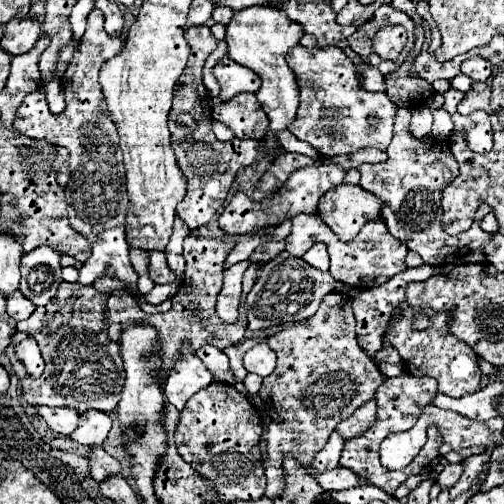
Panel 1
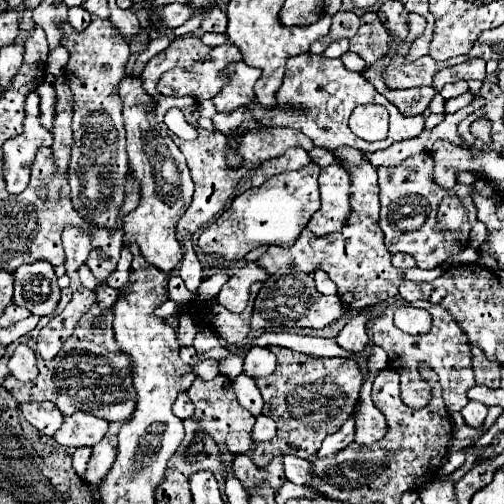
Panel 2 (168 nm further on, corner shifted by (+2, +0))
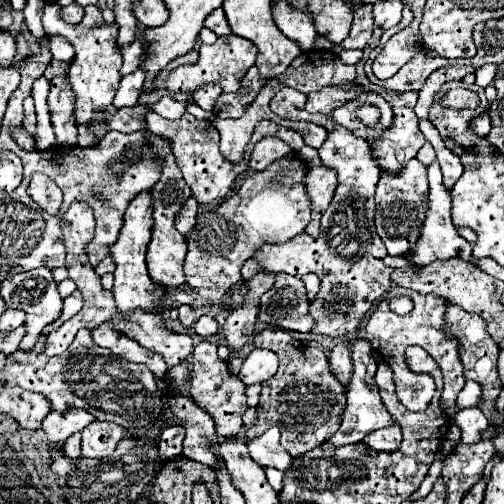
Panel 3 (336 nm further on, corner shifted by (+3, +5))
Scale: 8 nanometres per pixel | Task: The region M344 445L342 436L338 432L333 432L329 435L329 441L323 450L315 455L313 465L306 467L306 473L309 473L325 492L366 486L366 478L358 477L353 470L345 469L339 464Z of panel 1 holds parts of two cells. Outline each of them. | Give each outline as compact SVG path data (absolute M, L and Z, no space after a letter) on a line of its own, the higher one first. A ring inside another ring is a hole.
M333 432L329 435L329 441L320 450L320 453L315 455L315 459L312 465L313 470L324 471L333 470L334 467L339 466L339 459L341 458L341 452L345 441L338 432Z
M312 466L306 467L306 473L317 481L318 486L326 491L342 491L348 488L366 486L366 478L358 477L353 470L345 469L344 466L334 467L333 470L316 471Z

